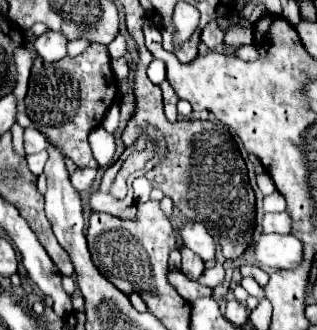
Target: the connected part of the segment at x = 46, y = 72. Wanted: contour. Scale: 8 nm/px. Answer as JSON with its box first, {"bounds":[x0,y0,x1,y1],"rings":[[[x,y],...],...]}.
{"bounds":[26,44,118,168],"rings":[[[90,44],[88,50],[76,58],[66,56],[52,64],[46,64],[42,58],[38,58],[32,66],[30,88],[26,94],[26,114],[36,128],[50,142],[62,148],[62,152],[78,168],[98,168],[88,144],[88,134],[100,126],[100,120],[114,103],[118,89],[113,76],[110,56],[102,44]]]}

